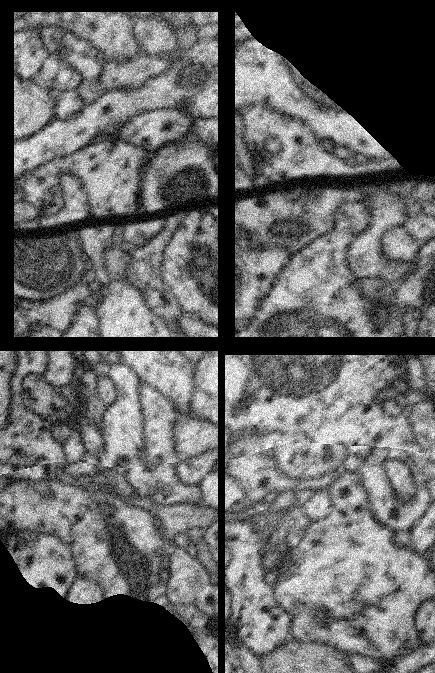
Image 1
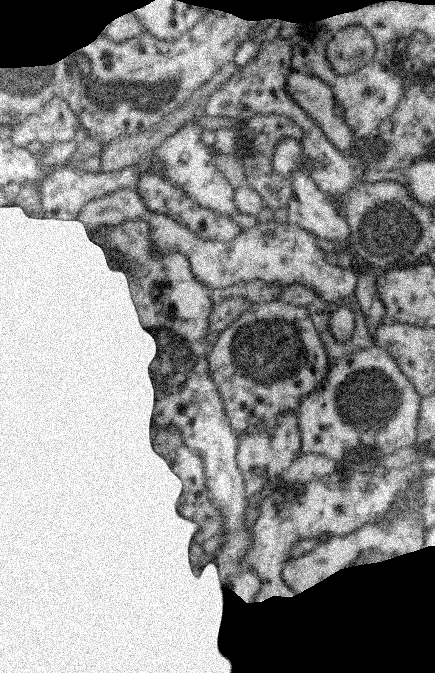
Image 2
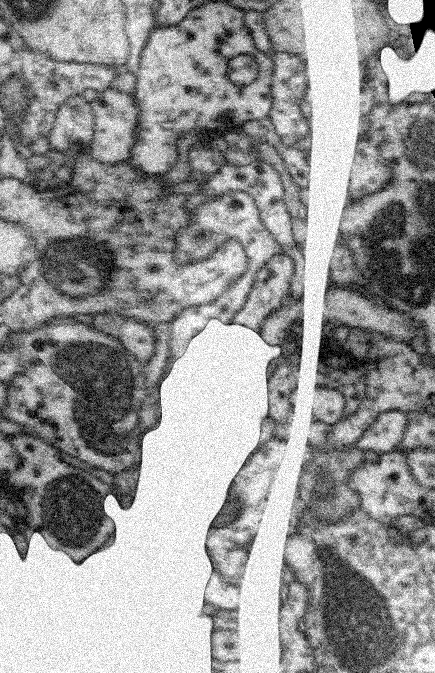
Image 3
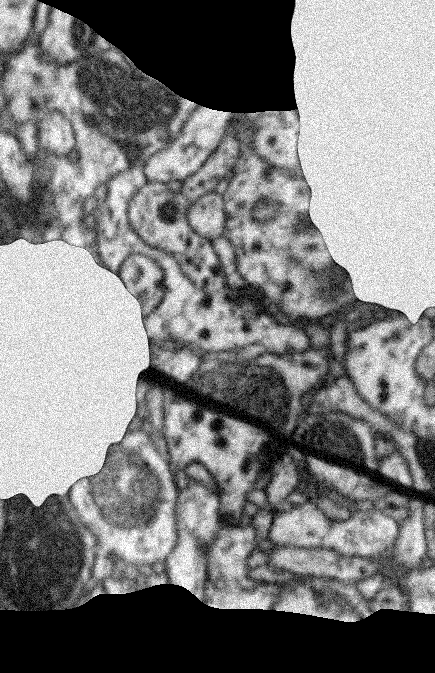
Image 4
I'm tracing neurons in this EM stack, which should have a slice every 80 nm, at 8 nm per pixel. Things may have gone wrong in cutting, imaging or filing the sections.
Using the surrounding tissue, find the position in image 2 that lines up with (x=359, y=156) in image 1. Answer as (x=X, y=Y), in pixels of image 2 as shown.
(x=296, y=551)

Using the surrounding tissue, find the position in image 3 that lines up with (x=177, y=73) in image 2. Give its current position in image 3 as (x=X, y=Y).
(x=415, y=296)

